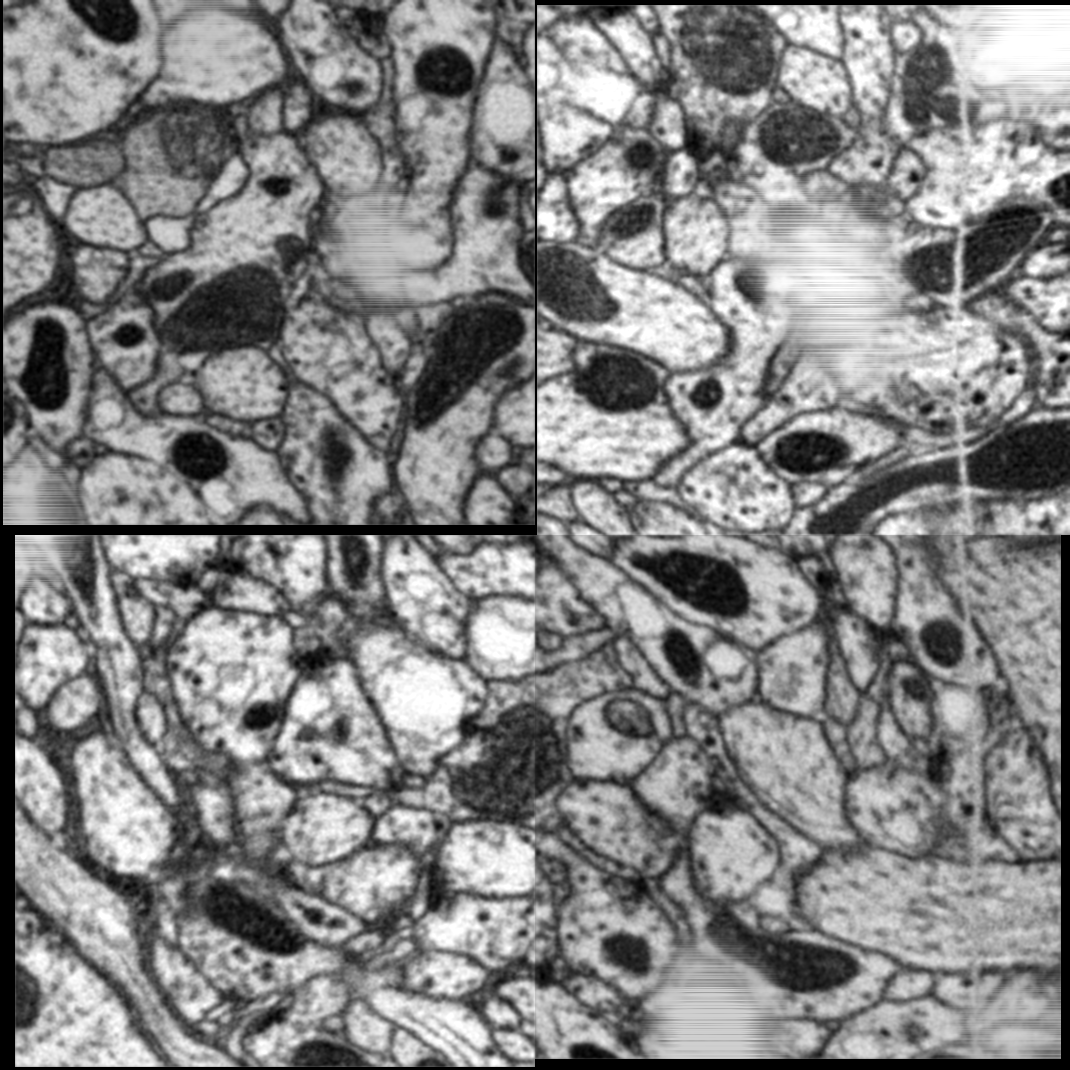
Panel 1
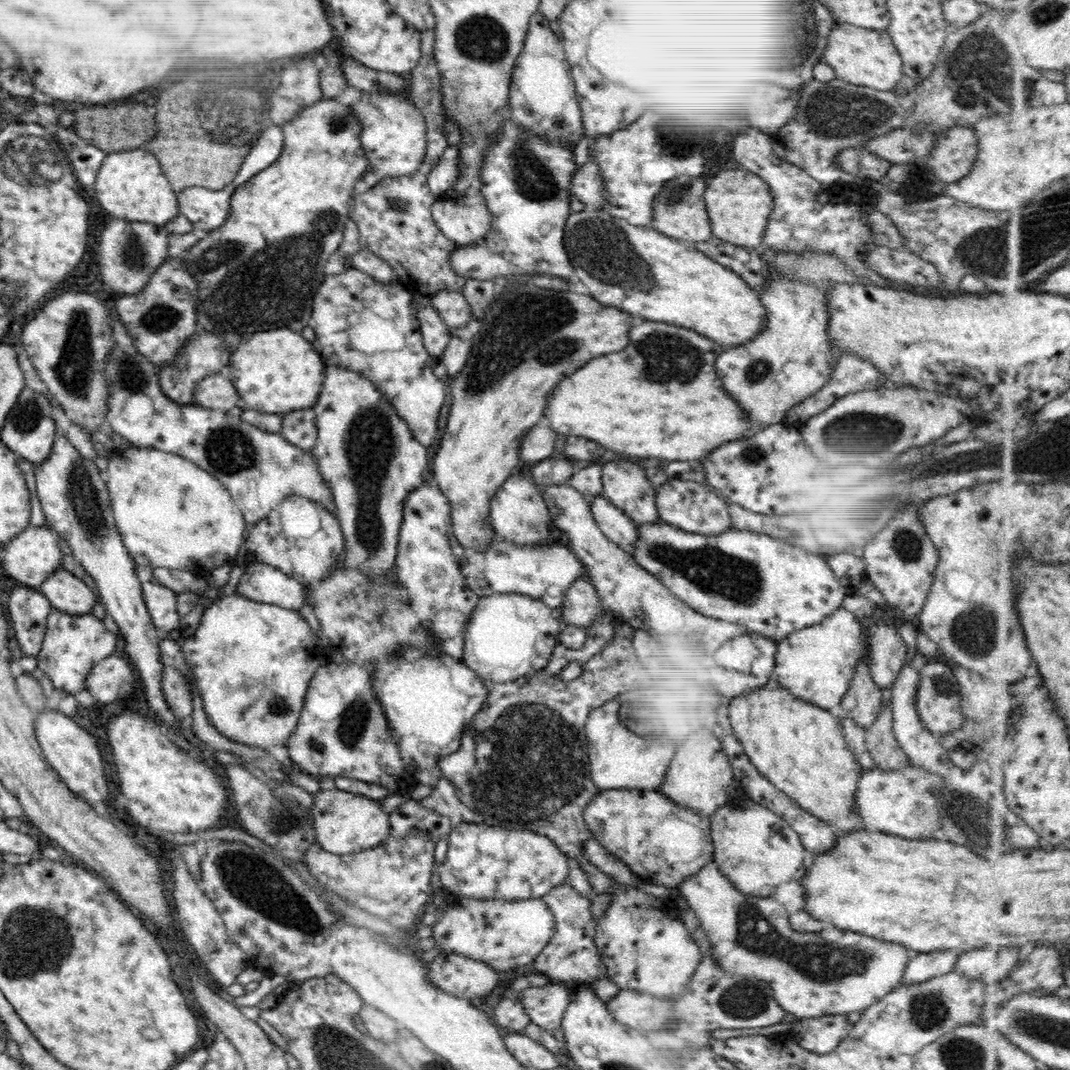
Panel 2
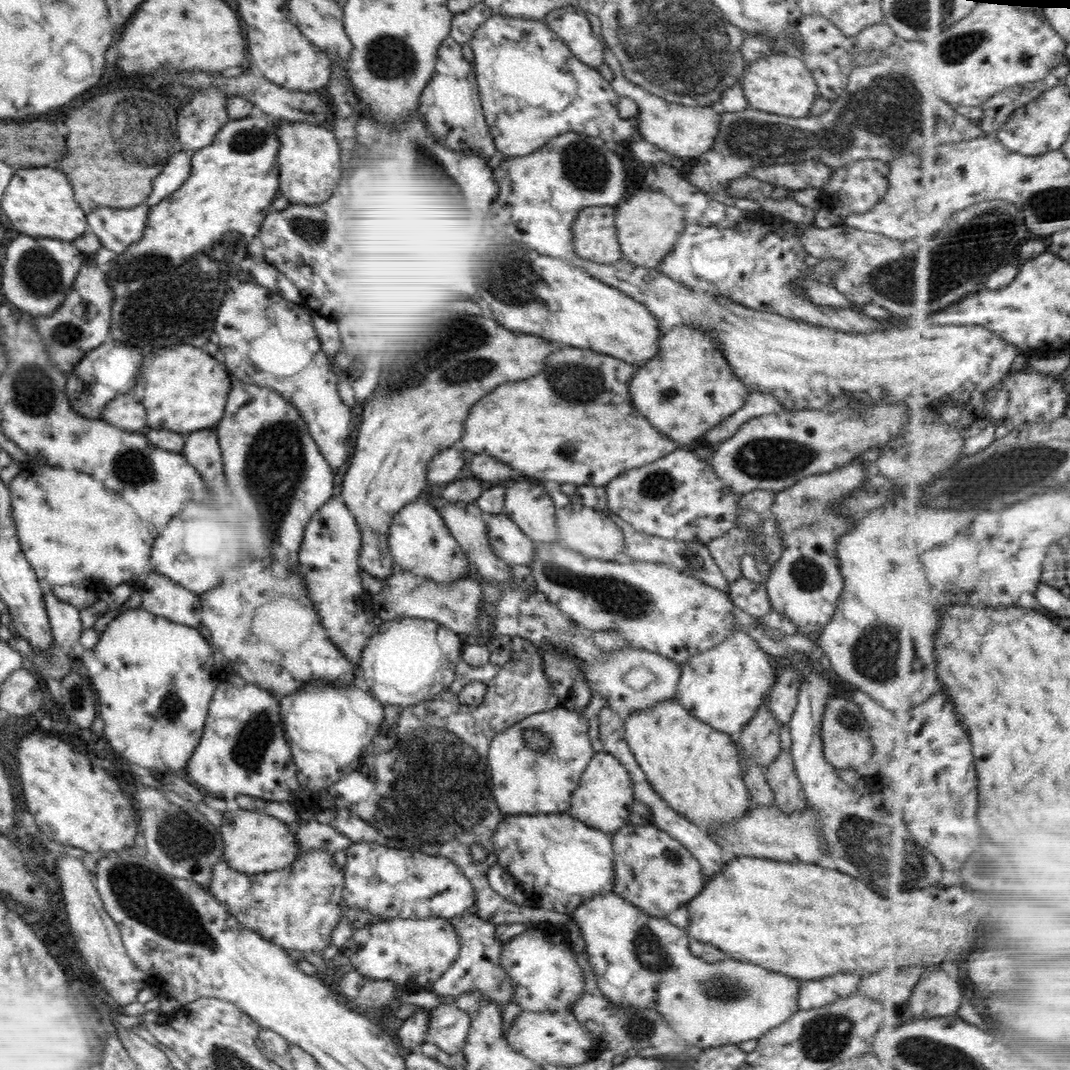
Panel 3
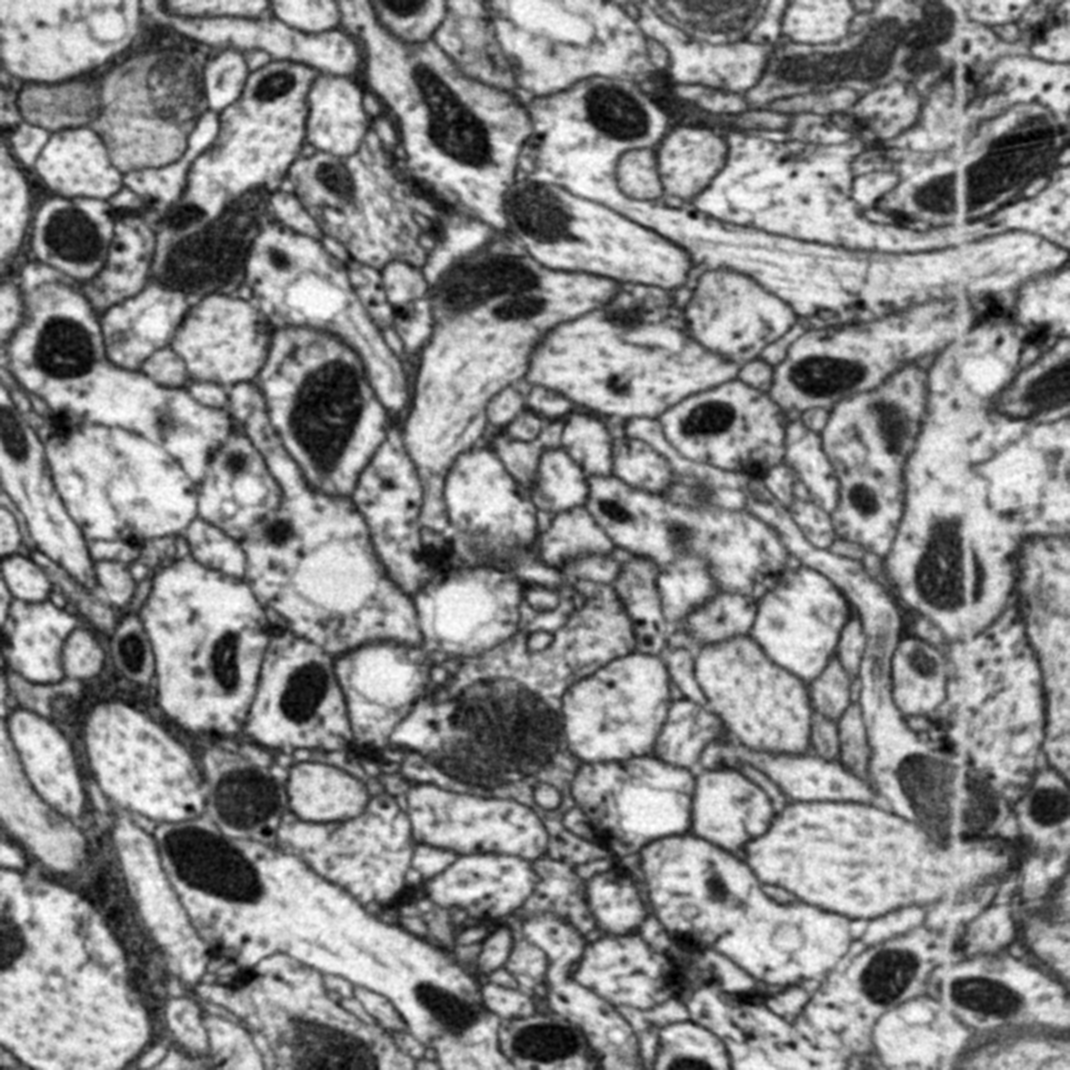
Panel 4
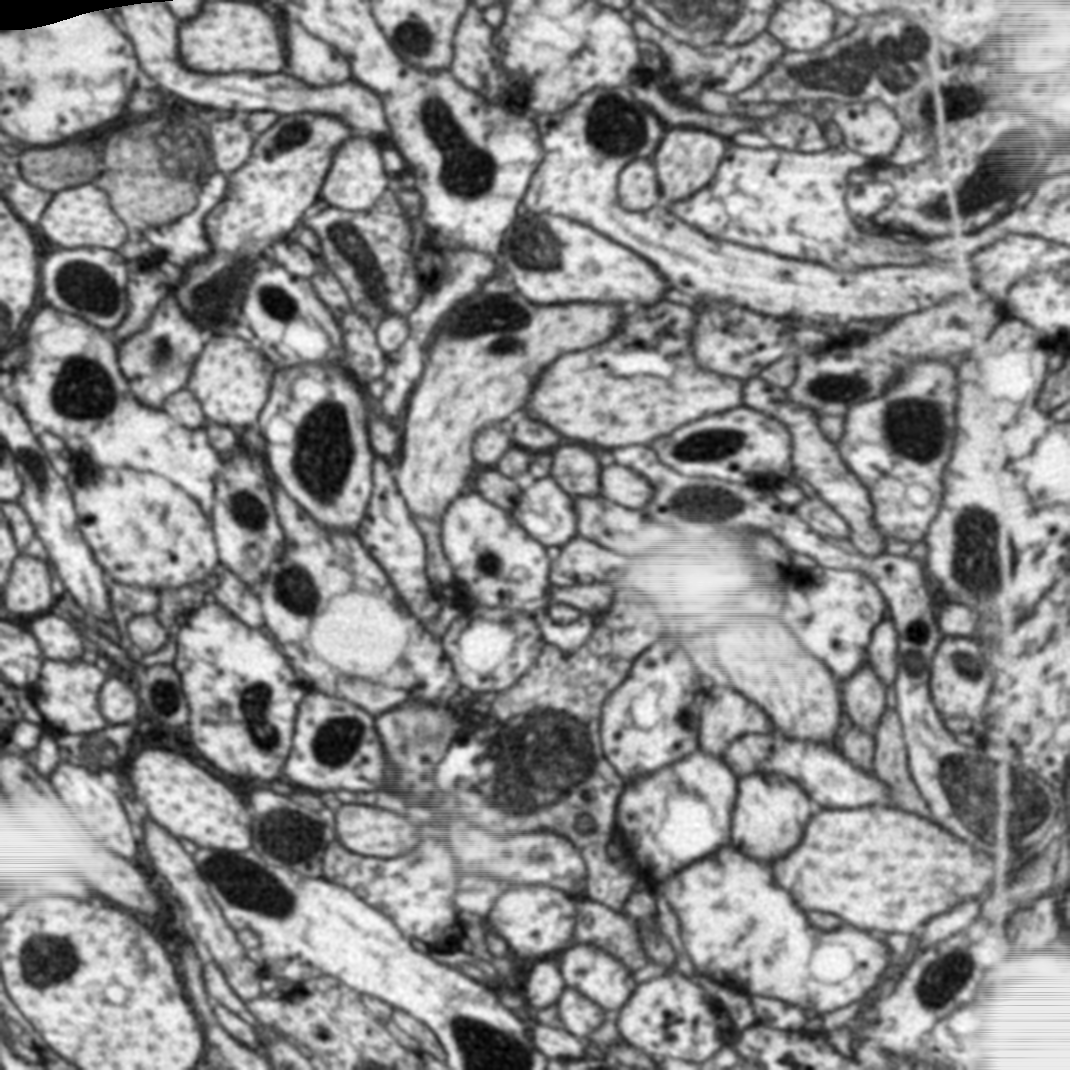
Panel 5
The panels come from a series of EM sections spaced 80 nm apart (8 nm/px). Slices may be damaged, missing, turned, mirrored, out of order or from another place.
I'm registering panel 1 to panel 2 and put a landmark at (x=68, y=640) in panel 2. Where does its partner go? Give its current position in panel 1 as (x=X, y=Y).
(x=42, y=658)

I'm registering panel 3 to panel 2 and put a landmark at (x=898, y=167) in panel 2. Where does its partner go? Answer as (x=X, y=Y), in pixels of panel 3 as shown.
(x=808, y=196)

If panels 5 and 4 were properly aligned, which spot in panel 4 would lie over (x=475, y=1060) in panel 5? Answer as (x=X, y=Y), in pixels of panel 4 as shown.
(x=428, y=1020)

